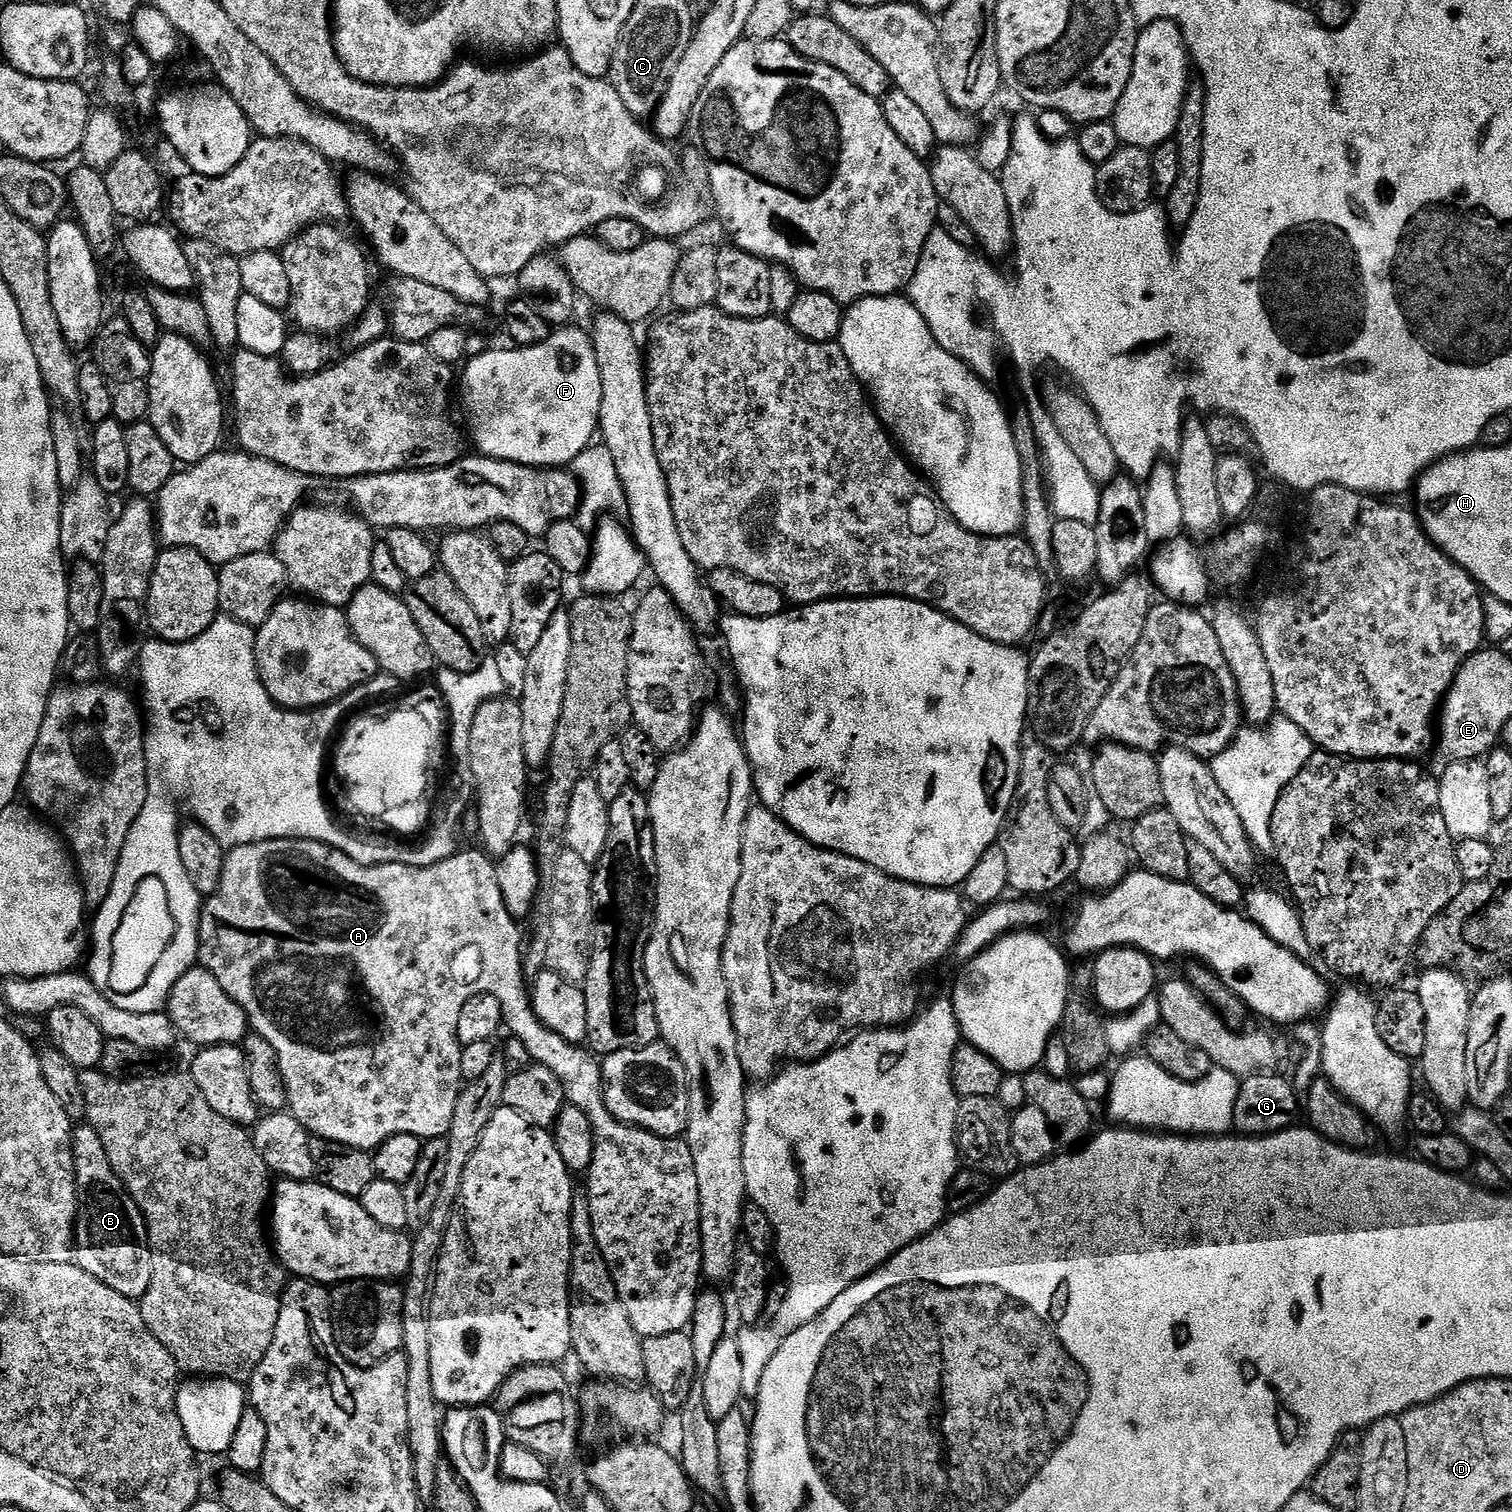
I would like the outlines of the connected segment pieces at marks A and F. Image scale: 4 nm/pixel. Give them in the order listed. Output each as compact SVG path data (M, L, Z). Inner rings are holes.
M267 840L266 842L258 842L257 844L243 844L237 848L231 849L225 855L224 865L222 866L222 876L218 882L218 886L212 892L212 895L203 901L200 910L200 950L198 953L199 967L204 968L210 974L214 974L214 978L218 978L218 982L222 985L222 990L226 990L226 994L230 998L240 1004L242 1010L248 1016L248 1027L253 1032L257 1032L262 1038L266 1038L266 1042L270 1042L270 1046L276 1055L276 1064L280 1068L280 1082L288 1095L287 1111L292 1113L294 1118L298 1118L298 1122L302 1122L304 1129L313 1137L320 1137L330 1141L330 1143L339 1144L345 1149L363 1149L374 1150L382 1142L386 1142L386 1138L394 1138L394 1134L414 1134L421 1142L426 1140L439 1140L444 1138L450 1130L450 1120L453 1117L454 1106L460 1094L463 1085L463 1079L460 1070L460 1058L463 1047L457 1042L458 1014L462 1010L462 1006L471 996L493 996L498 998L498 1002L504 1011L503 1027L508 1028L524 1043L524 1048L528 1051L528 1060L546 1066L546 1070L550 1070L550 1074L554 1074L554 1078L558 1078L558 1082L562 1082L562 1090L564 1098L568 1104L578 1106L578 1110L582 1110L582 1114L586 1114L586 1118L590 1118L592 1123L592 1133L594 1134L593 1142L593 1158L589 1163L586 1171L588 1177L588 1190L586 1197L589 1204L590 1218L593 1222L594 1238L596 1244L600 1247L602 1258L608 1263L608 1269L612 1275L612 1281L616 1287L618 1298L622 1302L622 1306L626 1310L626 1318L630 1318L630 1326L634 1326L636 1333L641 1338L657 1336L658 1334L674 1334L675 1332L683 1332L691 1325L692 1315L695 1312L695 1304L702 1281L702 1265L700 1263L700 1199L698 1198L698 1174L694 1174L694 1158L688 1149L688 1141L684 1138L668 1139L666 1137L658 1137L656 1134L648 1133L646 1129L638 1128L634 1125L623 1124L621 1121L612 1117L610 1110L607 1109L604 1100L604 1081L601 1077L601 1061L587 1047L579 1044L568 1044L558 1034L554 1034L548 1027L538 1019L532 1009L532 997L530 995L529 985L524 978L524 956L522 955L522 947L520 948L520 928L517 917L511 915L503 901L502 890L499 889L498 880L496 878L496 867L493 857L485 854L483 851L464 852L457 850L453 856L446 858L437 864L430 866L402 866L401 864L384 864L383 866L358 866L358 862L354 862L354 858L346 858L346 854L342 854L342 850L334 850L330 846L326 846L317 840Z
M560 326L555 329L551 333L550 336L546 338L545 341L541 342L538 345L530 345L528 347L512 347L510 348L500 348L495 352L495 350L489 350L482 354L480 357L474 357L469 359L467 363L463 365L464 373L459 373L458 376L458 396L464 399L464 412L468 415L468 432L467 435L470 437L472 435L472 440L476 443L475 451L479 453L481 456L489 456L490 458L494 458L495 460L505 460L506 462L514 462L515 464L529 464L531 468L559 468L561 466L571 465L573 460L578 458L578 454L582 454L589 448L589 446L597 439L598 429L600 427L600 411L602 410L602 374L600 373L600 367L598 366L598 358L594 354L594 346L592 345L592 337L589 335L587 331L584 332L580 328L572 328L573 326Z

